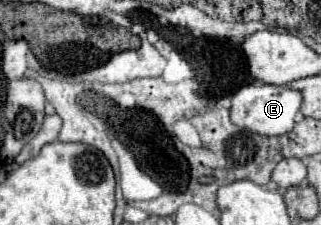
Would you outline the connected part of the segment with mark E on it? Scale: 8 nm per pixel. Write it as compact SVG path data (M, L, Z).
M253 82L243 86L233 94L233 106L231 106L231 120L233 124L253 130L261 136L283 136L293 130L295 116L301 108L303 94L299 90L293 90L289 86L273 86L265 82Z

